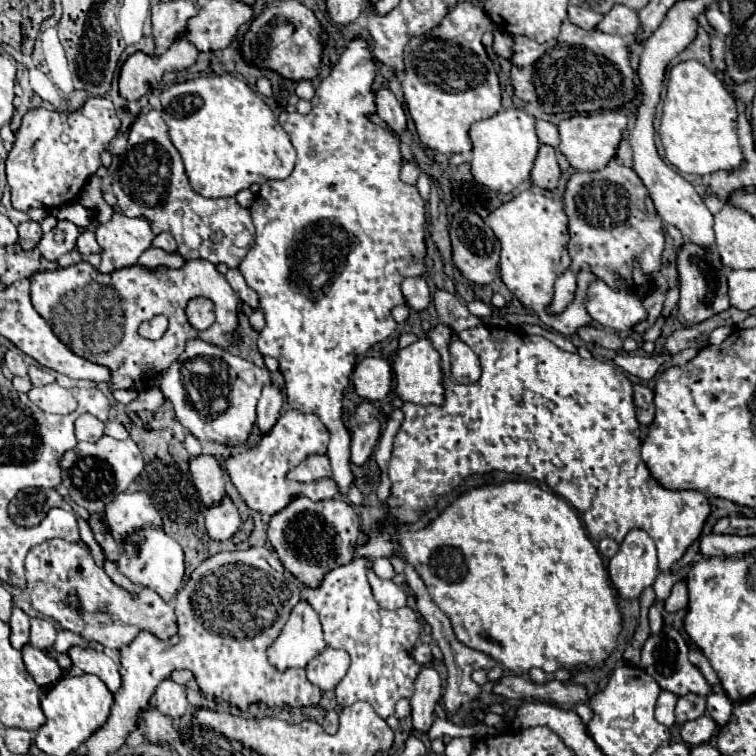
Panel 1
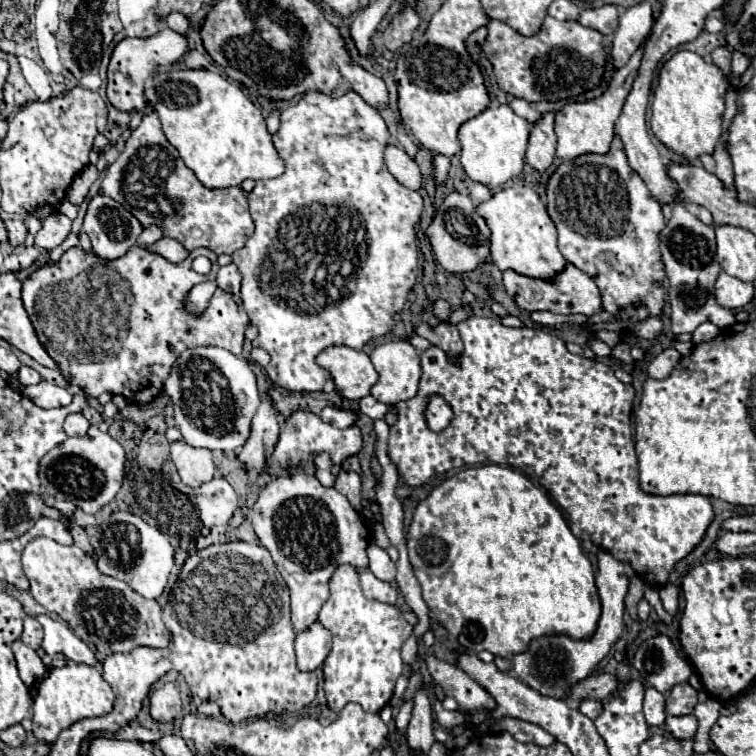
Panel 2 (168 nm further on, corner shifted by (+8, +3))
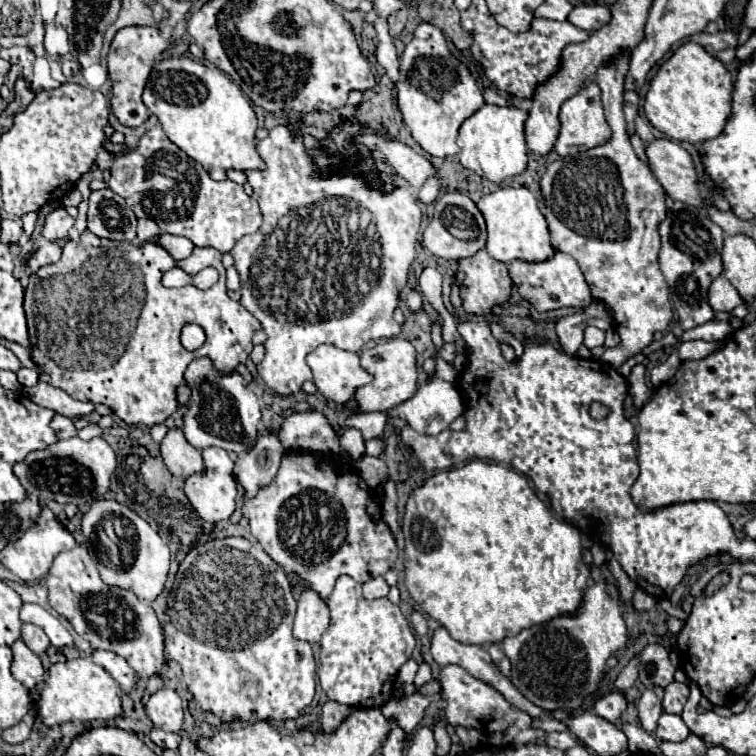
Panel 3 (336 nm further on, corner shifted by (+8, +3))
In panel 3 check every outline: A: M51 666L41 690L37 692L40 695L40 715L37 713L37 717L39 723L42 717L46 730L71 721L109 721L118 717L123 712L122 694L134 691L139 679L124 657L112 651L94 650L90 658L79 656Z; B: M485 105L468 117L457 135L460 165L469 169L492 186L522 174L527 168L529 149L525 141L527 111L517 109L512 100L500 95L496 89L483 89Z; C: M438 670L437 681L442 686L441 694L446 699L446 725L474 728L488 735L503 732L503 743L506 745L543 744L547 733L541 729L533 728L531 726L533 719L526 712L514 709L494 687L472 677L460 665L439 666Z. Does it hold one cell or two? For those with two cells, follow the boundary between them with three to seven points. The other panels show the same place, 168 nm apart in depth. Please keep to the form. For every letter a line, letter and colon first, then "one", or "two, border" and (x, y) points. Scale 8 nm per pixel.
A: two, border (90, 657), (112, 677), (123, 692)
B: two, border (485, 104), (500, 106), (514, 106)
C: one

